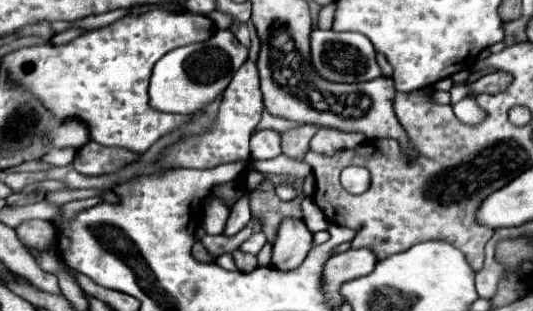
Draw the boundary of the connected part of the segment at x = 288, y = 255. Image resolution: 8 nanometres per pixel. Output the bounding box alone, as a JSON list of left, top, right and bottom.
[271,217,313,269]

